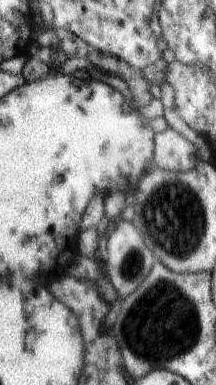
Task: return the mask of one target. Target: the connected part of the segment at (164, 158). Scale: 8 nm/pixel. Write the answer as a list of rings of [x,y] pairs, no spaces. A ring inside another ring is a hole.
[[[172,128],[156,132],[153,162],[159,170],[187,172],[200,162],[198,148]]]

